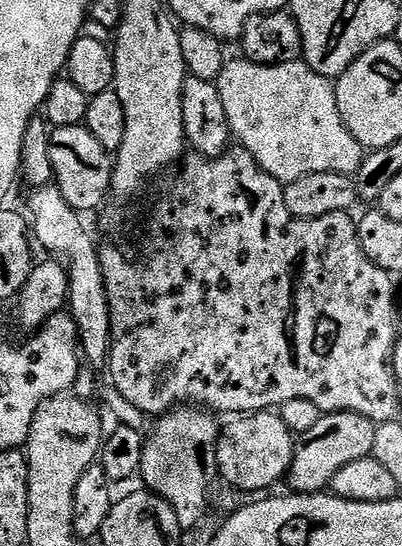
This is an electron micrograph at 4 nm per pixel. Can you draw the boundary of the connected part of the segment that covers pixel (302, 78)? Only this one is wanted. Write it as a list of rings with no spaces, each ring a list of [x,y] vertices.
[[[239,58],[225,65],[216,81],[220,102],[224,102],[224,114],[233,139],[239,140],[247,156],[270,177],[283,186],[289,186],[307,176],[320,172],[335,172],[349,177],[362,167],[364,149],[342,121],[338,109],[335,85],[325,76],[317,76],[304,62],[292,64],[252,64]]]

